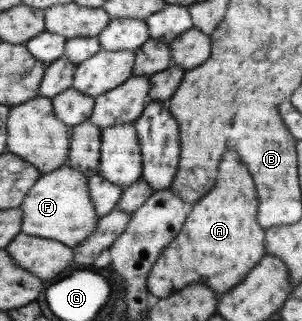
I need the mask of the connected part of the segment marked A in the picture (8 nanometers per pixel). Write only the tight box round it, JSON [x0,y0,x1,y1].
[147,152,266,299]

